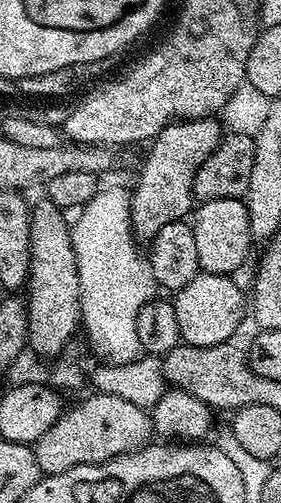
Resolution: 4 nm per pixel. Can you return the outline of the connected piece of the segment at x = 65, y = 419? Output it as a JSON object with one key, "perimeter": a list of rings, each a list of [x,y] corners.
{"perimeter":[[[98,391],[94,395],[79,401],[74,408],[62,411],[59,419],[47,426],[47,430],[43,430],[43,434],[39,434],[37,441],[31,445],[42,474],[54,476],[75,466],[102,464],[150,443],[154,435],[153,421],[146,409],[110,393]]]}

